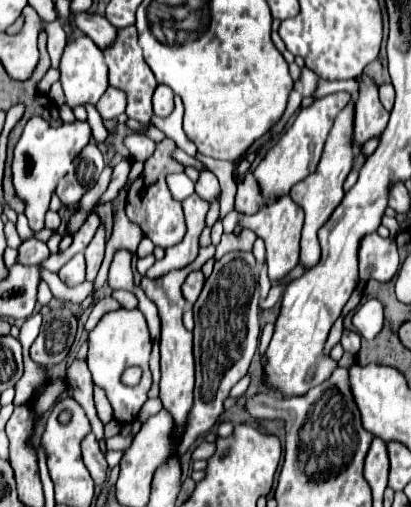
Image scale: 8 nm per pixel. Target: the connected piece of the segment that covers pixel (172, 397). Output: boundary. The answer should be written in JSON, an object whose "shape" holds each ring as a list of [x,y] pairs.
{"shape":[[[209,245],[205,249],[201,249],[199,257],[187,265],[187,269],[173,269],[169,271],[165,277],[159,279],[151,279],[147,275],[143,275],[141,279],[141,289],[145,291],[145,295],[157,305],[159,309],[159,319],[161,319],[161,401],[163,407],[173,415],[175,423],[181,427],[183,421],[187,419],[187,413],[193,405],[193,383],[195,383],[195,367],[193,367],[193,335],[183,327],[183,311],[185,311],[185,299],[181,297],[181,285],[187,277],[189,271],[193,269],[201,269],[203,263],[215,255],[215,247]]]}

